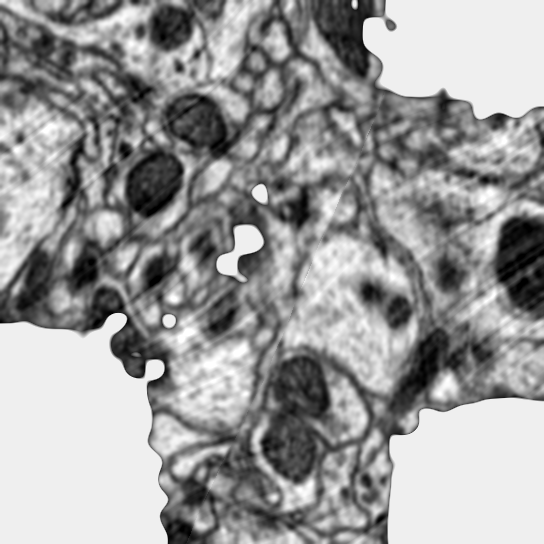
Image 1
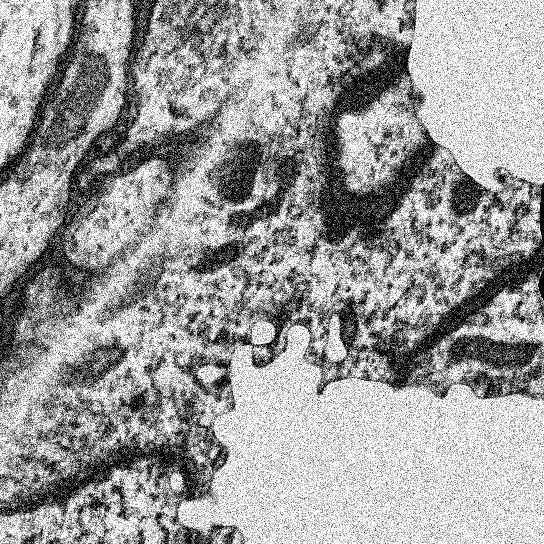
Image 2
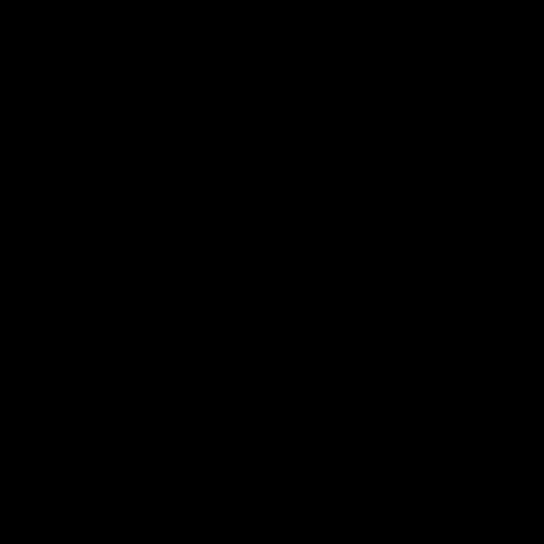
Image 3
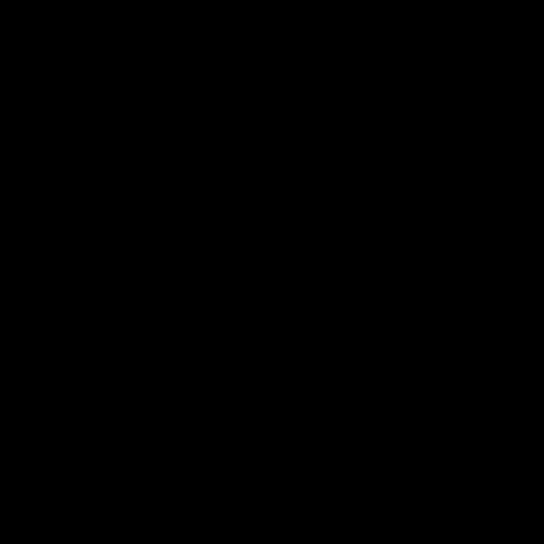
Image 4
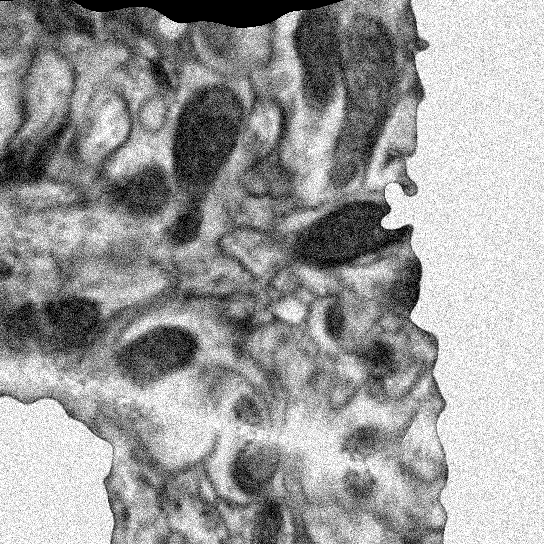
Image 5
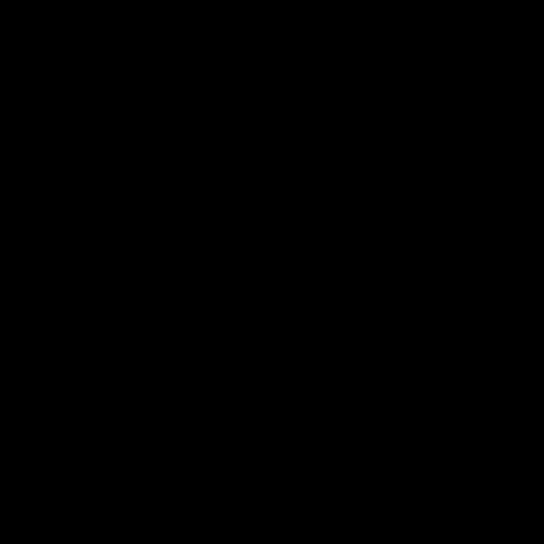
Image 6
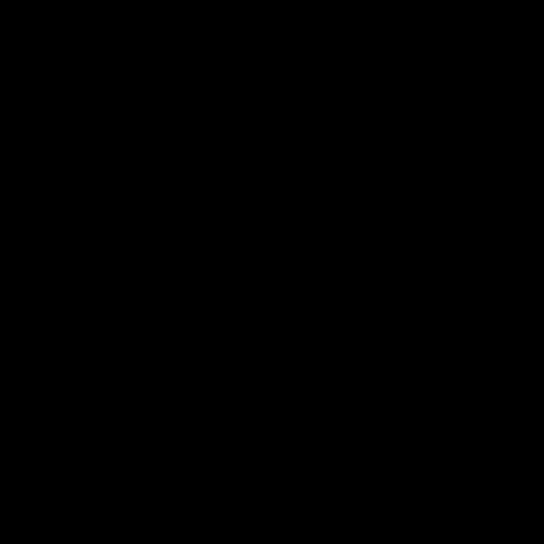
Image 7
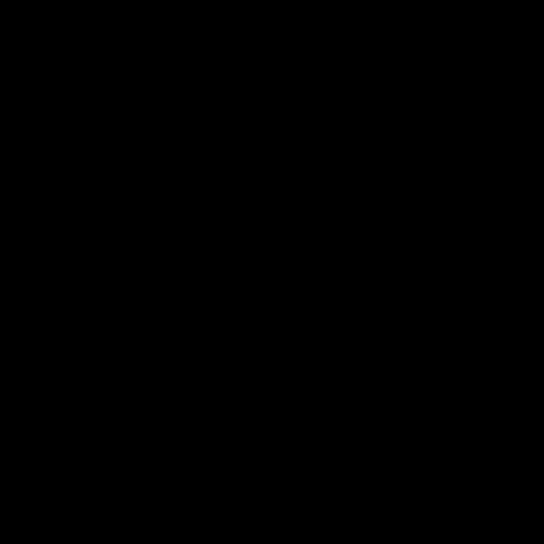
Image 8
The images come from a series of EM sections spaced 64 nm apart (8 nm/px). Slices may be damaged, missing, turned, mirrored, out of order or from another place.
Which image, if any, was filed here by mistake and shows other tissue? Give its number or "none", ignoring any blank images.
2

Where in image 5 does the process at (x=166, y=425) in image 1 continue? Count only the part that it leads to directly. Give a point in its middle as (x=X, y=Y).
(x=359, y=539)

